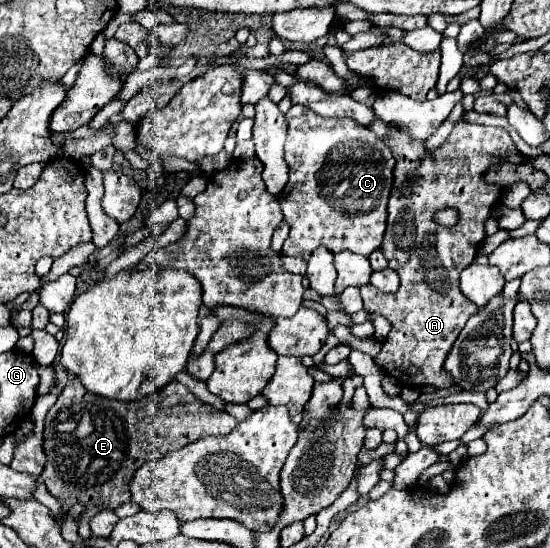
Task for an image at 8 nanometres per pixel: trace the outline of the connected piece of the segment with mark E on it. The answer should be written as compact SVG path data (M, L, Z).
M74 377L50 407L44 423L42 447L48 461L40 477L50 495L60 499L63 505L63 514L56 520L61 524L76 503L84 505L84 511L92 507L116 509L124 505L130 501L128 483L138 467L162 459L186 443L210 435L228 435L236 423L232 415L202 403L178 381L160 387L160 391L154 391L148 399L120 403L84 391L80 379Z

